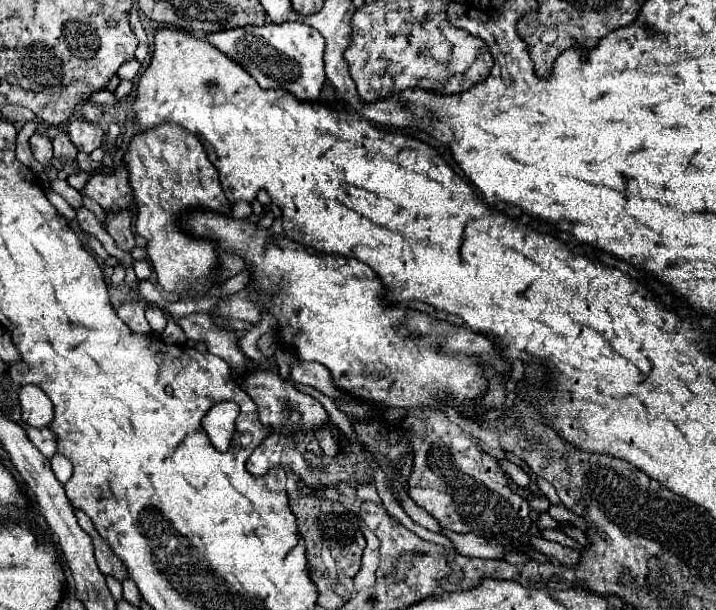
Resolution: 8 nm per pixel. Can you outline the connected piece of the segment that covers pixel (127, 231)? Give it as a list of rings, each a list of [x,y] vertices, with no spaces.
[[[108,213],[108,229],[106,229],[112,239],[116,241],[118,249],[130,253],[136,243],[134,243],[134,235],[132,235],[132,215],[130,213]]]

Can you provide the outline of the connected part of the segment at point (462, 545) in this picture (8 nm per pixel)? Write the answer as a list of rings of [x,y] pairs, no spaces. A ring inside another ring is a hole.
[[[442,529],[442,535],[448,537],[454,545],[454,549],[460,555],[468,555],[468,557],[484,557],[484,559],[492,559],[492,557],[502,557],[504,555],[504,545],[500,545],[494,539],[484,539],[472,533],[454,533],[450,529]]]

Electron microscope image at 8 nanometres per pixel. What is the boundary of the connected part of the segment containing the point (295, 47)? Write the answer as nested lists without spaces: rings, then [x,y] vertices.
[[[300,21],[282,23],[282,25],[266,23],[262,27],[244,25],[244,27],[238,27],[238,29],[224,29],[224,31],[216,31],[216,33],[208,33],[206,41],[210,45],[214,45],[218,51],[222,51],[224,55],[228,55],[244,71],[248,71],[258,81],[258,85],[262,89],[288,89],[290,93],[294,93],[302,101],[314,101],[314,99],[320,97],[320,91],[326,83],[326,75],[324,75],[324,39],[314,27],[304,25]]]

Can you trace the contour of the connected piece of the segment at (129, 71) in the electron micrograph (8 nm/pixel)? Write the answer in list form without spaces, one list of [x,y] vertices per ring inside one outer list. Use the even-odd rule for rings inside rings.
[[[138,61],[124,63],[124,65],[118,69],[118,79],[120,79],[120,81],[134,81],[134,77],[138,75],[138,71],[140,71],[140,63],[138,63]]]

